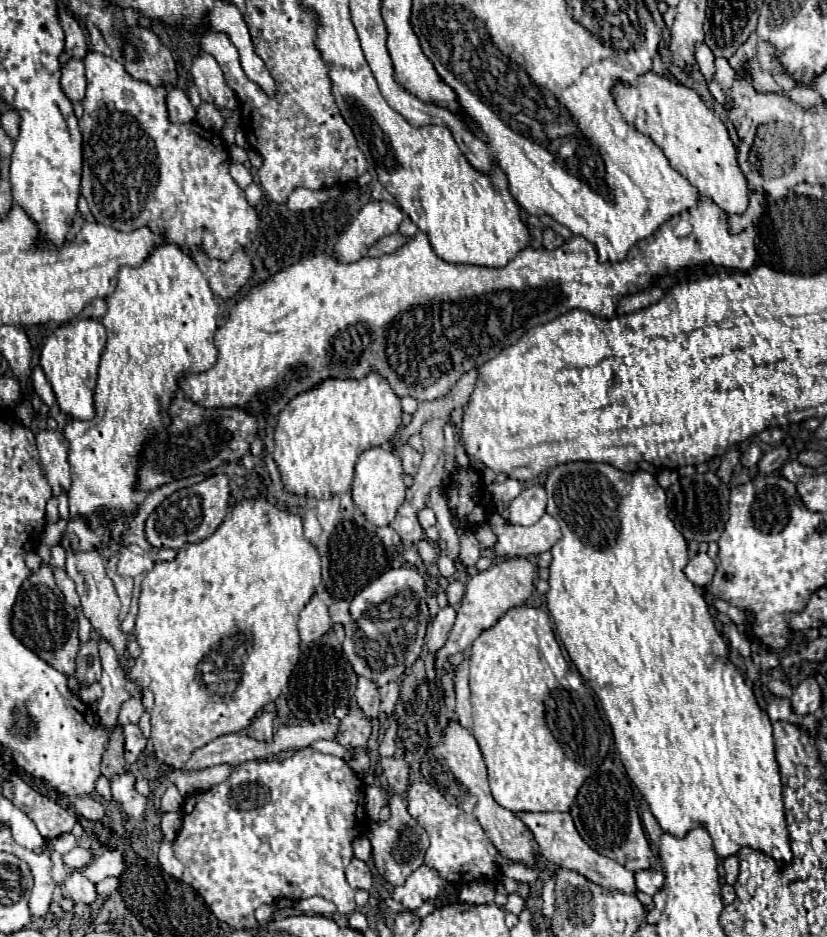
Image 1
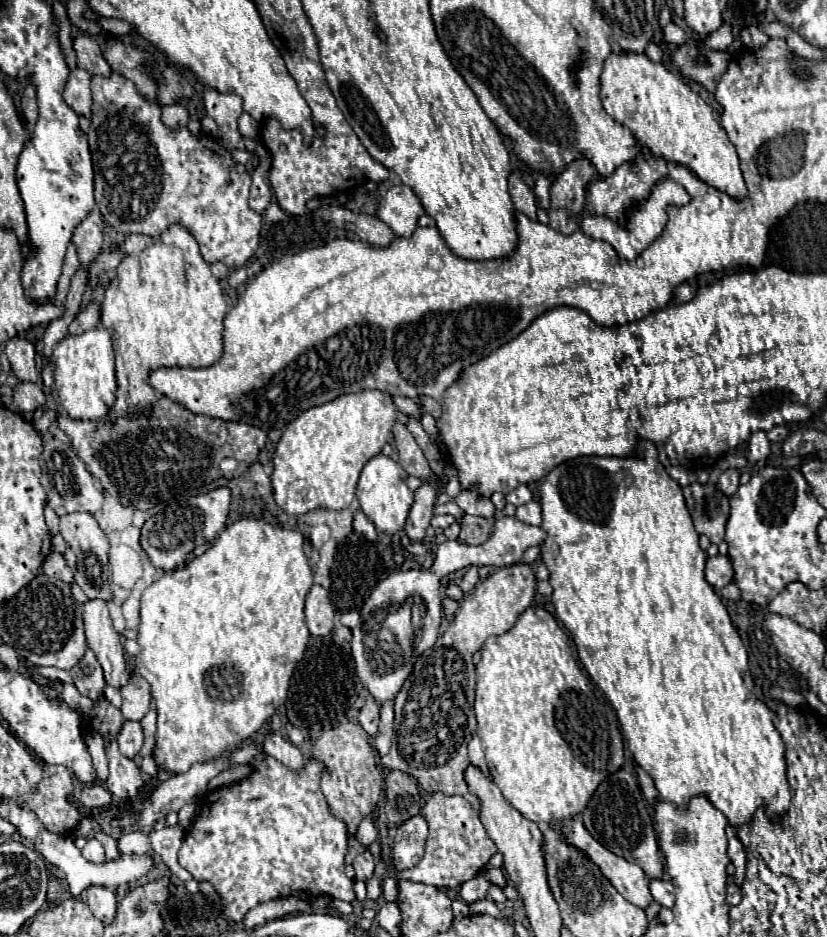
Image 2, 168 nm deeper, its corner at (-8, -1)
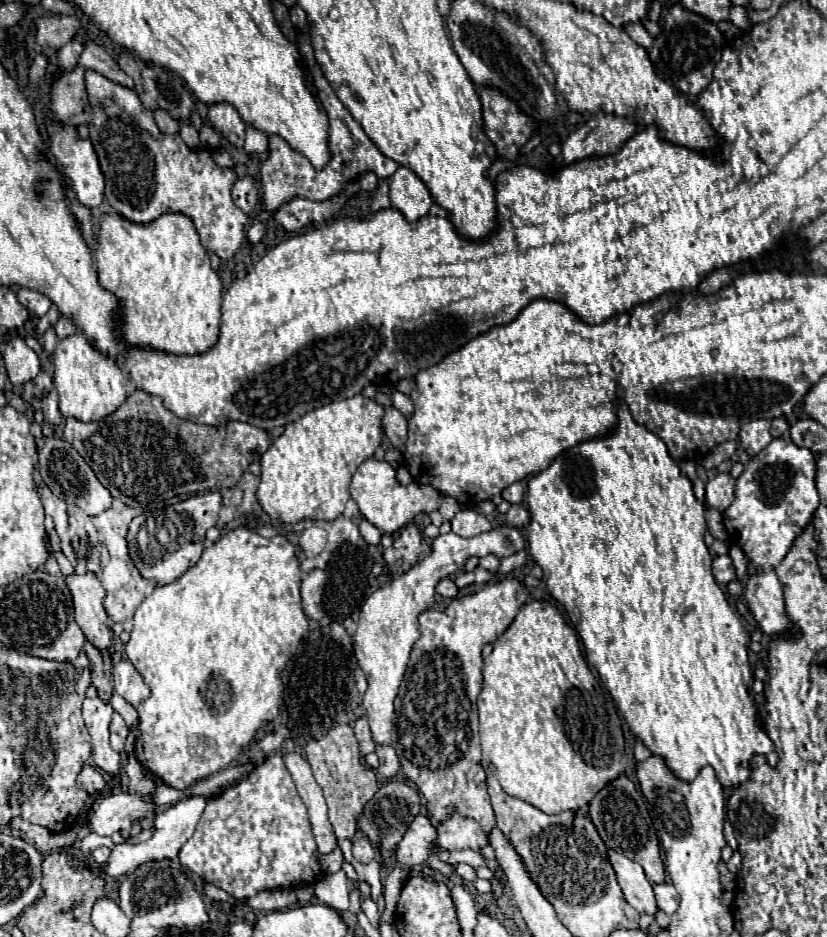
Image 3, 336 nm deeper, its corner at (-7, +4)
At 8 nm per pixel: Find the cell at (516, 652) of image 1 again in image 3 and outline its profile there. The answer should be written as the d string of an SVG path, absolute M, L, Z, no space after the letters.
M533 600L525 604L511 626L493 642L493 652L483 660L483 690L477 698L477 710L479 710L479 736L481 736L481 750L483 750L483 760L493 766L493 774L497 776L501 788L513 796L521 798L523 802L529 802L531 806L539 808L545 814L559 814L565 810L579 810L587 806L593 796L613 778L623 774L623 732L621 732L621 720L615 710L615 702L609 692L605 692L595 676L589 672L585 657L579 648L577 632L563 620L559 610L547 602Z

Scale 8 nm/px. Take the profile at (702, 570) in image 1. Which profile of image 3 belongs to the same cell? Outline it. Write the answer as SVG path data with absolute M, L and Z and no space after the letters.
M729 554L713 558L713 576L719 584L729 584L731 580L735 580L735 566L733 566Z

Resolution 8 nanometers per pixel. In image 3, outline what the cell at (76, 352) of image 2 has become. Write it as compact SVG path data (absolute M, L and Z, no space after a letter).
M83 332L57 342L53 352L53 366L53 382L59 392L59 410L65 418L73 416L81 422L101 420L113 414L113 410L117 410L127 398L127 376L123 368L115 358L109 358L107 354L97 350Z

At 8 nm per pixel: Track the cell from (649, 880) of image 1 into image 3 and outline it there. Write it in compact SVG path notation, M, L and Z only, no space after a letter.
M663 882L663 884L655 884L653 890L655 890L657 906L659 906L663 912L673 914L673 912L677 910L677 904L679 904L679 894L677 894L675 886L669 884L669 882Z

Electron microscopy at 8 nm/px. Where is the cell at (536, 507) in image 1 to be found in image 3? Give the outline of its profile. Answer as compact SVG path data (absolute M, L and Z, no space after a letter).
M513 504L505 514L505 520L515 528L525 528L529 524L529 510L523 504Z

